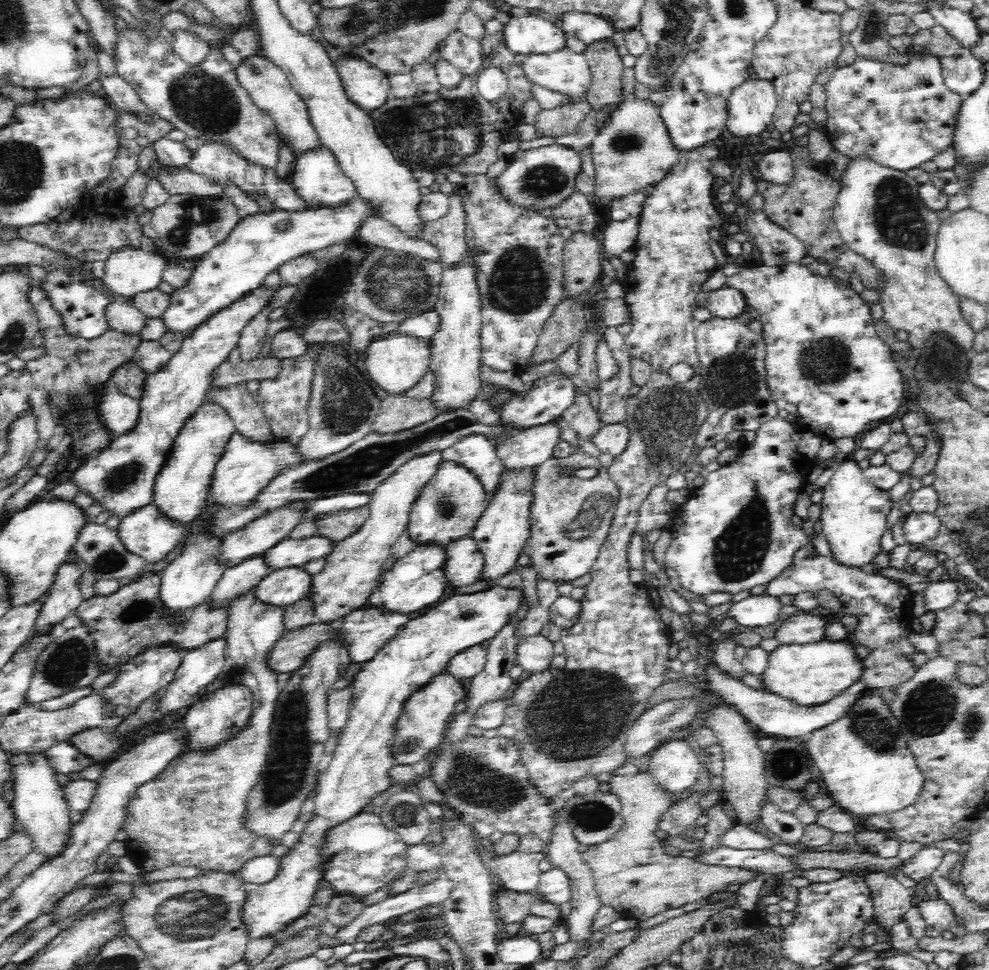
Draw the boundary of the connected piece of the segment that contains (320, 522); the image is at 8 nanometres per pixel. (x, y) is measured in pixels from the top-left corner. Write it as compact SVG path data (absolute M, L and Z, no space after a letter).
M366 505L357 509L336 512L336 514L317 516L315 523L319 536L335 544L356 534L369 516L369 505Z

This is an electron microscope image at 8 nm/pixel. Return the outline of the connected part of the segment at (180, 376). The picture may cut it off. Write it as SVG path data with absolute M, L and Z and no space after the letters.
M262 287L257 291L252 291L247 297L218 313L208 323L201 324L201 327L193 332L194 334L190 334L190 338L184 340L179 352L173 355L163 372L150 375L146 379L146 390L144 396L139 400L141 413L136 428L128 434L119 435L109 449L77 467L68 482L72 482L78 488L78 492L92 498L94 503L102 506L102 510L106 510L112 518L118 518L118 520L124 520L134 512L141 511L142 508L152 504L157 476L165 467L178 434L194 416L194 413L207 401L208 392L212 387L212 380L214 380L214 370L222 362L227 361L234 348L241 346L242 329L249 320L252 320L252 316L270 300L270 296L274 296L276 291L276 289L268 290Z

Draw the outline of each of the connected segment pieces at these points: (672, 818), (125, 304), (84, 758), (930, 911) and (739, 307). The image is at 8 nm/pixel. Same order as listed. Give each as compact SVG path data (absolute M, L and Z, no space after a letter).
M693 792L690 798L684 799L671 806L663 815L659 829L668 834L668 837L680 837L686 835L688 826L697 823L701 815L701 807L698 805L701 797Z
M114 300L106 311L111 329L125 336L140 337L140 332L146 326L146 316L140 312L132 301Z
M70 740L55 743L44 756L56 774L80 773L93 765L93 760Z
M929 893L926 898L914 902L913 906L916 907L920 918L924 920L927 926L931 926L938 932L946 928L951 928L952 932L958 930L958 923L954 919L952 907L946 901L940 898L933 899Z
M722 287L711 292L707 298L706 308L714 319L736 319L746 310L746 299L732 288Z

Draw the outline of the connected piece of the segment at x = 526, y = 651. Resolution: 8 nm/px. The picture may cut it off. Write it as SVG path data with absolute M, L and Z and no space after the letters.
M540 632L519 636L517 664L523 667L524 676L550 670L551 659L555 655L552 643Z

